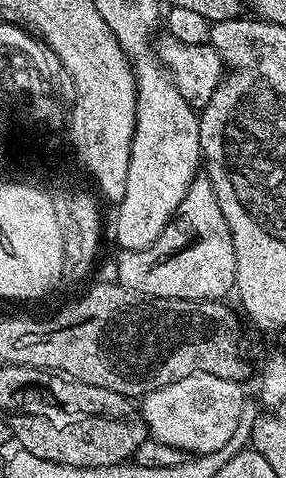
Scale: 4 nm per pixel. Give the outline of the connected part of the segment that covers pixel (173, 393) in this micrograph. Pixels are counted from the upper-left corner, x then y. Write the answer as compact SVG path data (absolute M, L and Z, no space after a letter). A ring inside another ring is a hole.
M198 373L189 375L189 379L177 379L177 383L169 383L169 387L148 393L141 401L141 416L150 440L182 449L187 455L217 451L229 439L233 439L233 431L240 422L241 405L245 398L243 388L238 381Z

